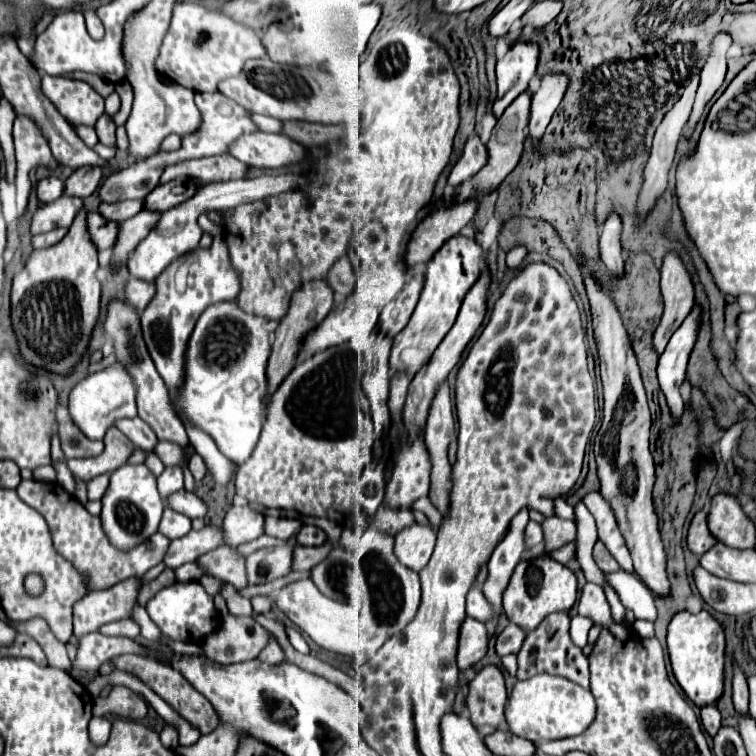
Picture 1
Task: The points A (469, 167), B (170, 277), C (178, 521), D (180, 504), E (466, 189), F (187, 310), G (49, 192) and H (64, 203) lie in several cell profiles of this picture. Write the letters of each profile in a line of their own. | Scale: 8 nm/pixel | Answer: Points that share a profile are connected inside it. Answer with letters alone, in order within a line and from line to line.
A
B F
C
D
E
G
H

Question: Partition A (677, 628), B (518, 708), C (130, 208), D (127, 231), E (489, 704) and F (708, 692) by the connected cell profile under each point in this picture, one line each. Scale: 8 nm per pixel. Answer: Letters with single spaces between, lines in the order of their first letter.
A F
B
C
D
E

